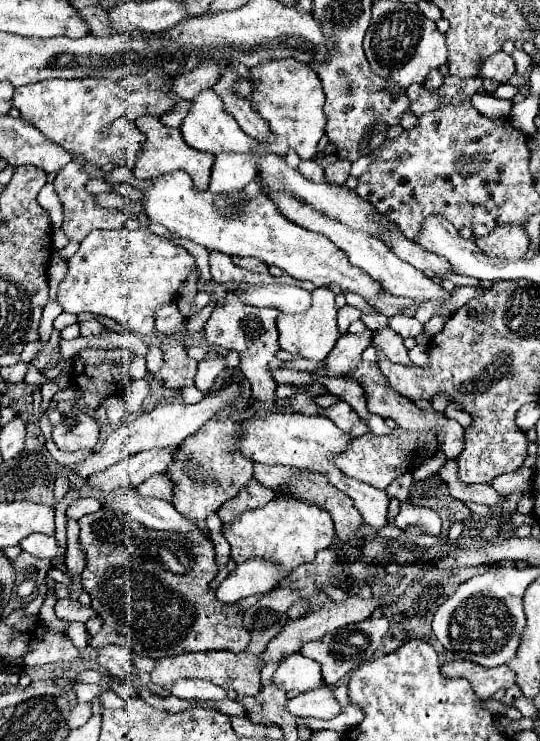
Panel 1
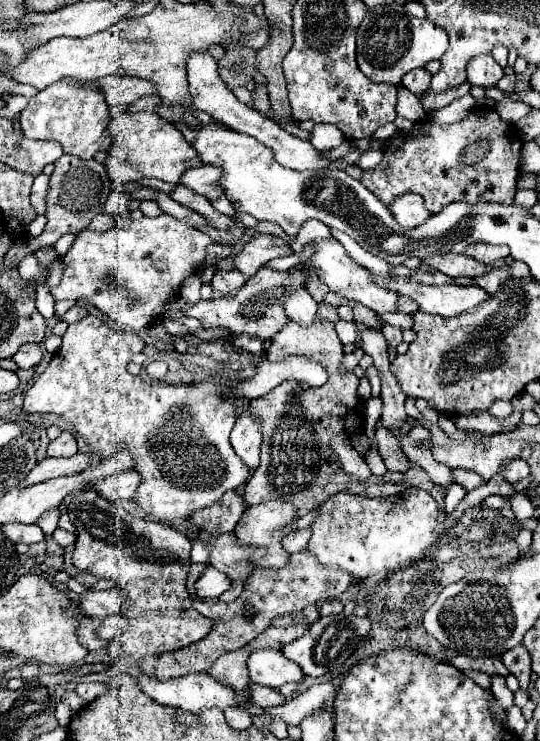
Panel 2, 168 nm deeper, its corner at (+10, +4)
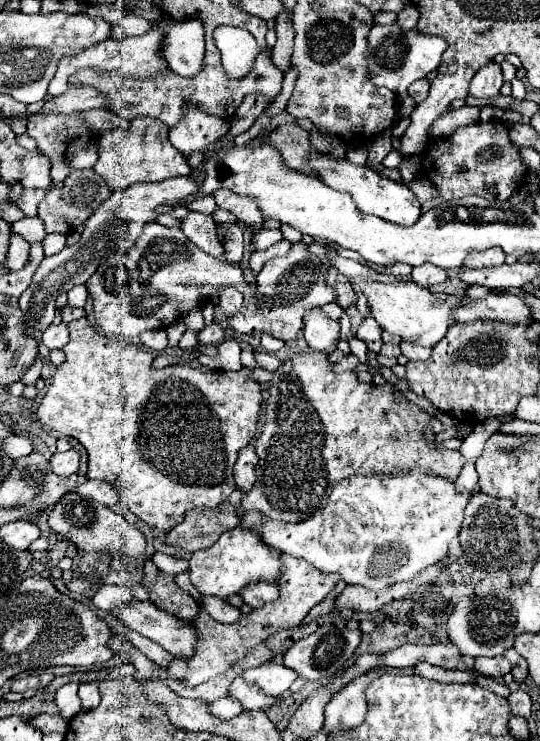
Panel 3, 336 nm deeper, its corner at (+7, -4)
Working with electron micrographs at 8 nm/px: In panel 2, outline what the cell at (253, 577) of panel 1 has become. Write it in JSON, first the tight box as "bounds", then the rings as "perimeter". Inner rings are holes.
{"bounds":[196,565,230,599],"perimeter":[[[208,565],[206,573],[196,581],[196,593],[204,599],[218,599],[224,591],[230,589],[230,577],[216,571]]]}

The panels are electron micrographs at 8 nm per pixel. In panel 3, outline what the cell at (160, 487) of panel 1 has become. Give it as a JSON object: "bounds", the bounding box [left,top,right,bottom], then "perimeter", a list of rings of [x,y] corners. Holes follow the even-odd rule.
{"bounds":[77,481,121,507],"perimeter":[[[85,481],[77,487],[77,493],[83,497],[89,497],[105,507],[115,507],[121,499],[121,495],[117,495],[117,489],[111,483],[105,481]]]}

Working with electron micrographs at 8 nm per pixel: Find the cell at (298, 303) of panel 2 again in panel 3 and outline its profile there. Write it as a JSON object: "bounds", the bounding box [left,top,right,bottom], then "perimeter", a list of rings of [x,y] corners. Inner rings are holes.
{"bounds":[303,309,339,353],"perimeter":[[[309,309],[303,315],[303,337],[311,349],[331,353],[339,341],[339,321],[329,319],[321,309]]]}

